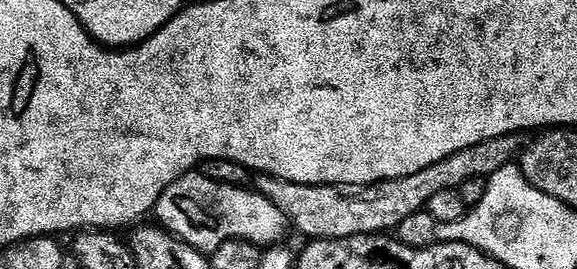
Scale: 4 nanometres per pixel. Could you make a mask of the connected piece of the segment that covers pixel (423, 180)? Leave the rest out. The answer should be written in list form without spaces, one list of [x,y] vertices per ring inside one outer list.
[[[520,134],[498,136],[494,140],[462,148],[462,152],[454,152],[454,156],[438,160],[438,164],[430,164],[430,168],[414,172],[414,176],[402,176],[369,186],[311,186],[294,184],[269,174],[256,174],[254,189],[257,194],[266,196],[266,200],[270,200],[278,212],[282,212],[293,231],[296,229],[298,233],[305,234],[305,239],[384,234],[395,231],[396,226],[406,220],[406,216],[414,216],[414,212],[427,208],[437,192],[459,190],[466,180],[487,180],[494,176],[494,172],[513,165],[526,145],[525,139],[522,139]]]

